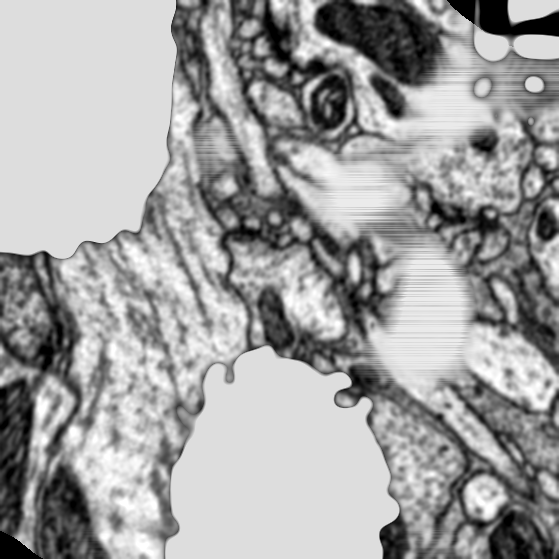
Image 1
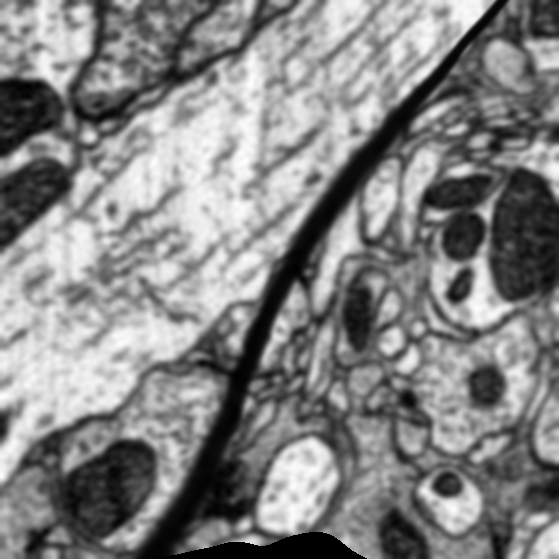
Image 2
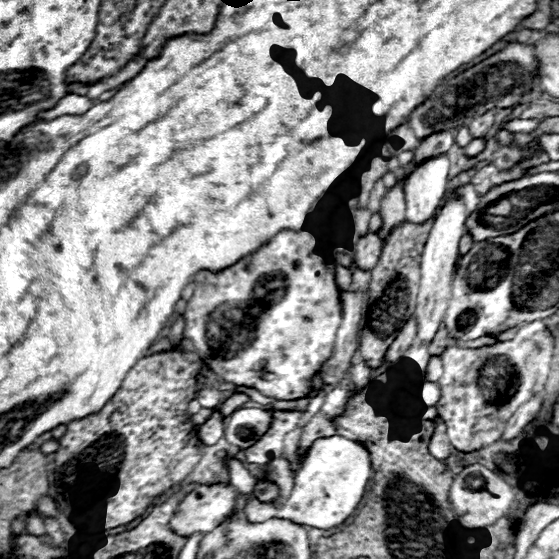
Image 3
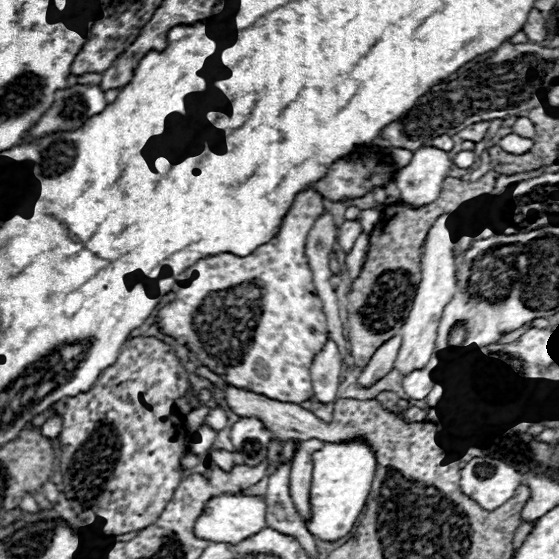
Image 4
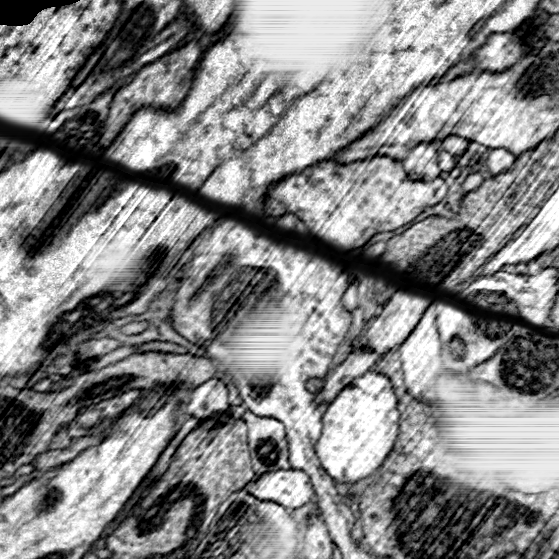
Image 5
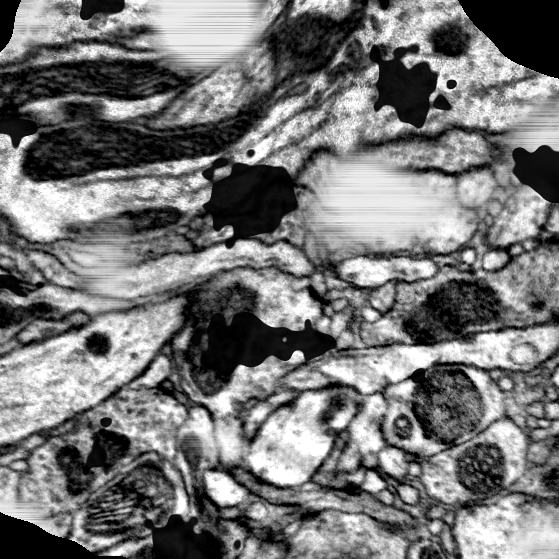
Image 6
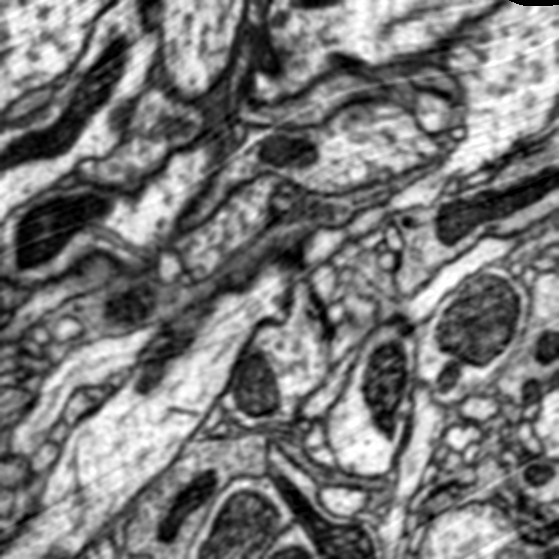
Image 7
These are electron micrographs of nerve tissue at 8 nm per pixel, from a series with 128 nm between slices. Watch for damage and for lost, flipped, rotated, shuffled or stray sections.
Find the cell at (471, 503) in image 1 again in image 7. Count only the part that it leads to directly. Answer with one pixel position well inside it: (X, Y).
(342, 501)

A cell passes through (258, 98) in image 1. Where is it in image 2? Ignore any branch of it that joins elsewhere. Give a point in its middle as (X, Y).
(420, 174)

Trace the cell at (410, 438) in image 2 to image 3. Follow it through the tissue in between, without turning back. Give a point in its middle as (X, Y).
(440, 448)

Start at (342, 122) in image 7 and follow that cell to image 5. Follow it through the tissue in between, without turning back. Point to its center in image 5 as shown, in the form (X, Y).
(343, 208)

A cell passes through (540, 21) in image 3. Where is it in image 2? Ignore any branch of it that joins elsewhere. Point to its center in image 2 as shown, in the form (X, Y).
(498, 28)

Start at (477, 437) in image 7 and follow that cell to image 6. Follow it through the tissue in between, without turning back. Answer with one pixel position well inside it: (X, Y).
(373, 483)

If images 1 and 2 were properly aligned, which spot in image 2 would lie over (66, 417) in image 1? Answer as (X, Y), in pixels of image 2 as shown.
(67, 170)

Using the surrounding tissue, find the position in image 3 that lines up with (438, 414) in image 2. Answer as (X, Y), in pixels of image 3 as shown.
(452, 413)

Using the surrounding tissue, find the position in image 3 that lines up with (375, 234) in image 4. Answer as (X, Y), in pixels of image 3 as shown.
(387, 237)

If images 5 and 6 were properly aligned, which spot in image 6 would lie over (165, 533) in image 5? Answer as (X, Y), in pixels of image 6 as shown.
(72, 468)

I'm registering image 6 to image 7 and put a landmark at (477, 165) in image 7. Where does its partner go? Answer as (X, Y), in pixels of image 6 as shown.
(499, 246)

